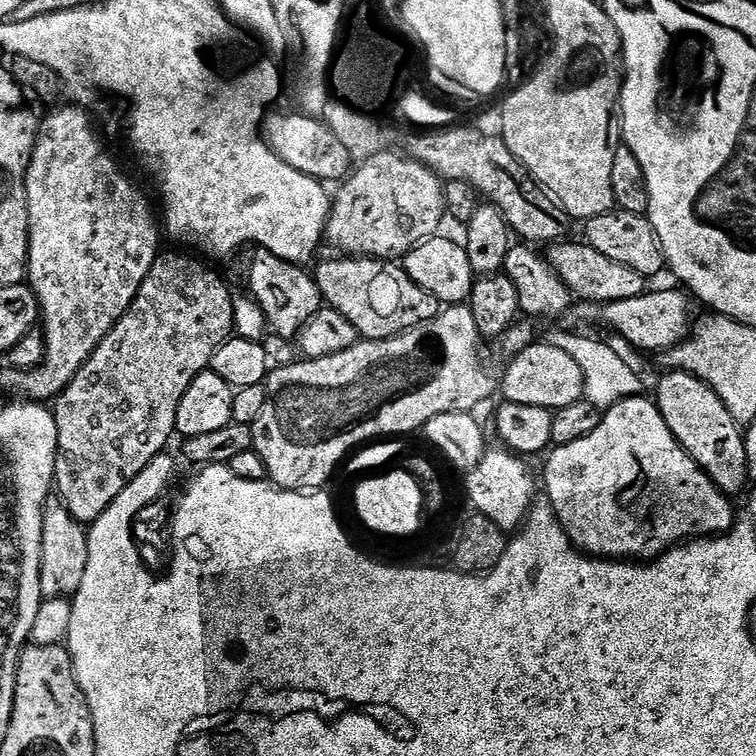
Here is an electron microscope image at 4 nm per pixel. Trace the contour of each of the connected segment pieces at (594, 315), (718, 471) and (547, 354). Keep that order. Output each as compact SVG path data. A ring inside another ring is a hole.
M646 290L638 298L626 298L622 302L601 305L580 302L575 305L574 313L580 320L600 320L608 328L613 328L622 339L644 352L663 353L675 344L682 343L688 336L694 315L688 309L689 297L680 292L652 292Z
M668 370L663 373L660 385L656 388L654 399L660 409L666 426L674 434L674 438L694 458L694 462L729 498L736 498L743 488L749 487L746 470L746 446L741 425L726 410L726 402L714 394L714 390L697 376L689 372Z
M533 342L515 353L511 359L504 372L504 380L502 376L498 384L499 391L504 391L503 399L507 403L555 410L584 399L582 370L578 367L578 362L574 362L574 358L566 354L566 350L558 350L558 346L547 342Z

